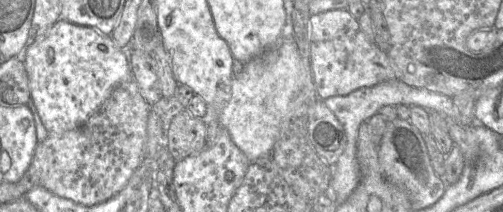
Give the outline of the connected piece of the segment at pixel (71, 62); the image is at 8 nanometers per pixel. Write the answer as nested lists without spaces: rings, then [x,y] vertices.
[[[61,19],[44,36],[29,42],[22,57],[31,99],[49,135],[83,125],[121,83],[133,78],[130,54],[118,48],[112,36]]]

